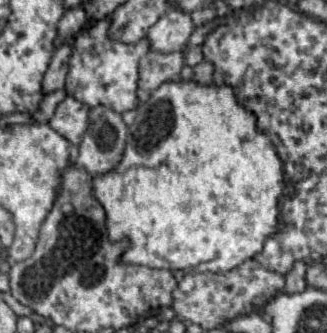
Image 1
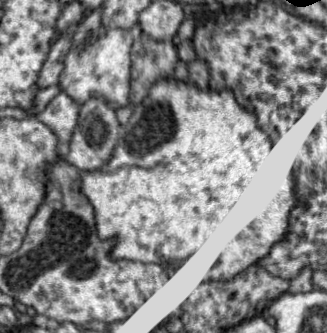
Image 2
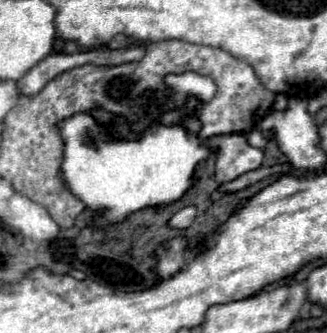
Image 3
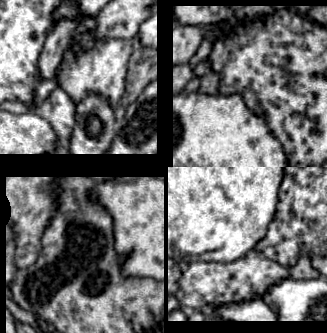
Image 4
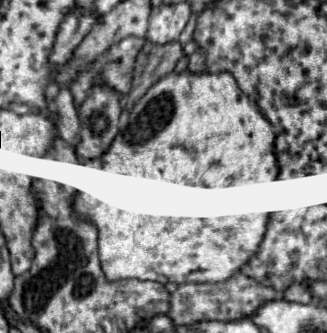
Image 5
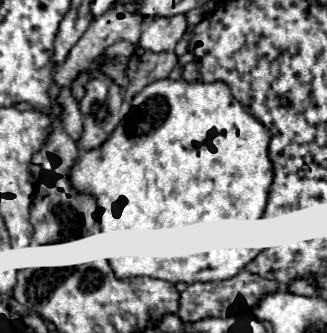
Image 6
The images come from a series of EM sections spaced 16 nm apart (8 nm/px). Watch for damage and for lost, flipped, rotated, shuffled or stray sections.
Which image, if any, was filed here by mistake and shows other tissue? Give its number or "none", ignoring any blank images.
3

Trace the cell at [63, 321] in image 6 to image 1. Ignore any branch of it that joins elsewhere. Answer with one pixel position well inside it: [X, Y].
[77, 277]

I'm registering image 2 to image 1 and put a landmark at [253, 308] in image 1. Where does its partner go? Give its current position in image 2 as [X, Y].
[257, 313]

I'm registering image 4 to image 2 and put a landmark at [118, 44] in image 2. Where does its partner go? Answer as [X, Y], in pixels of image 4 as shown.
[117, 53]

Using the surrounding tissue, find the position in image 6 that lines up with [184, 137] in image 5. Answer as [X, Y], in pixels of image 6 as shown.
[182, 136]

